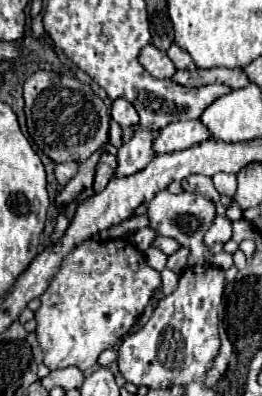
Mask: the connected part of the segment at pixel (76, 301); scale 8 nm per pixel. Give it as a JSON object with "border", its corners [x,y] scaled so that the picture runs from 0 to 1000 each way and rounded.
{"border":[[[336,604],[282,624],[244,654],[221,689],[198,699],[176,740],[153,750],[160,770],[137,785],[137,846],[145,866],[168,881],[168,922],[206,932],[244,927],[298,927],[313,937],[366,922],[374,896],[405,881],[427,881],[519,816],[550,775],[565,770],[580,735],[611,730],[611,689],[565,674],[550,639],[527,634],[519,619],[473,604],[412,604],[412,609],[359,609]]]}

